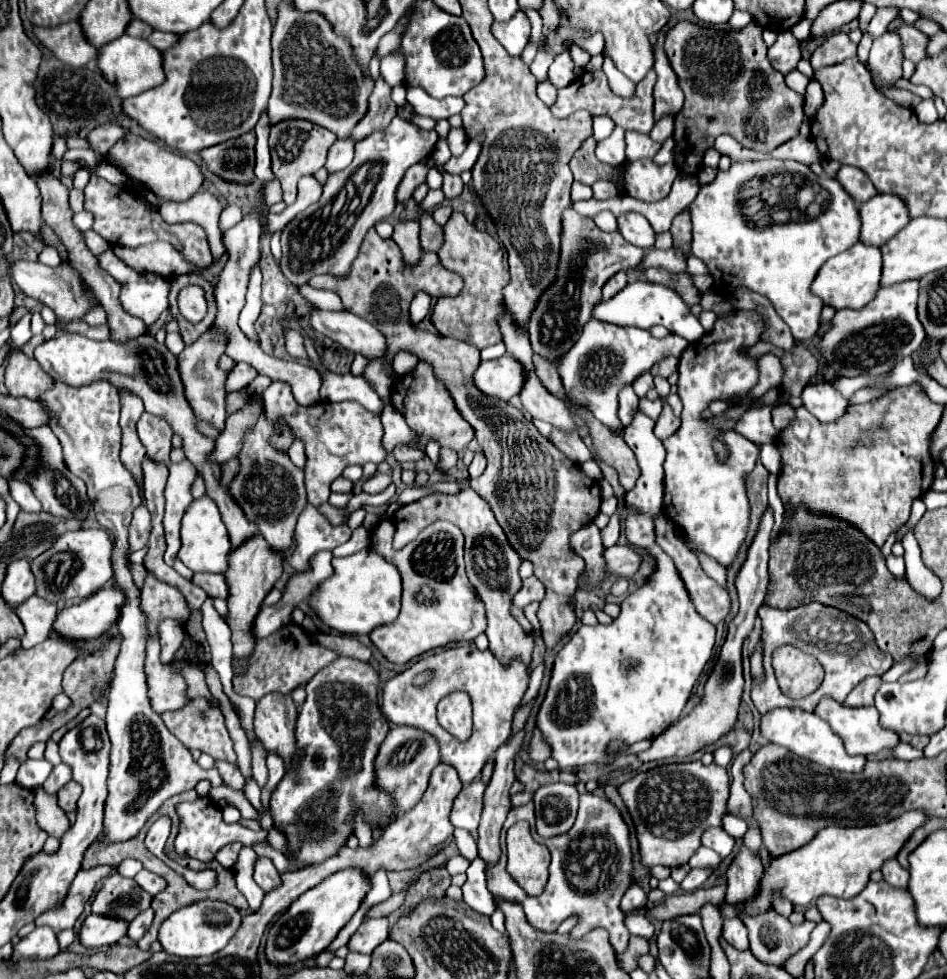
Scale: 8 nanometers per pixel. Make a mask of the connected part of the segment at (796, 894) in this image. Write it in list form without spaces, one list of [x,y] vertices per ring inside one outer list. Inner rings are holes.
[[[909,810],[905,814],[901,814],[899,818],[895,820],[889,820],[885,824],[875,824],[875,826],[857,826],[857,828],[841,828],[841,826],[827,826],[823,828],[809,844],[805,844],[803,848],[799,850],[793,850],[789,854],[783,854],[779,858],[773,858],[769,870],[765,870],[763,874],[763,880],[761,880],[761,892],[757,896],[757,900],[749,902],[745,908],[745,912],[765,912],[767,906],[771,906],[771,892],[775,888],[779,888],[779,892],[791,900],[795,906],[801,906],[801,908],[809,908],[811,902],[815,902],[819,896],[823,894],[829,894],[829,896],[835,896],[835,898],[843,898],[843,900],[851,900],[855,898],[869,882],[869,876],[871,872],[875,870],[881,870],[881,866],[895,858],[899,854],[899,850],[903,848],[903,844],[911,838],[911,834],[921,828],[925,822],[927,822],[927,814],[921,812],[921,810]]]

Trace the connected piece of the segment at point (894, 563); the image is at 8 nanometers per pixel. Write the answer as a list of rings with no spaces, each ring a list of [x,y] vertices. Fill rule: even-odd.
[[[889,554],[887,556],[887,568],[897,576],[901,578],[903,572],[905,572],[905,562],[903,562],[903,556],[895,556],[895,554]]]

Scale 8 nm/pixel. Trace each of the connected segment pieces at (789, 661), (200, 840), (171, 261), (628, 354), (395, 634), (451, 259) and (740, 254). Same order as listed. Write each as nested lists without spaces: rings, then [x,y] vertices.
[[[783,645],[773,652],[771,662],[781,690],[789,698],[805,698],[821,685],[825,672],[817,659],[808,653]]]
[[[199,798],[195,802],[183,802],[183,804],[177,806],[177,814],[179,814],[181,824],[179,824],[179,832],[177,832],[177,838],[175,838],[175,852],[181,854],[181,856],[197,858],[201,862],[211,862],[215,858],[215,854],[231,842],[243,842],[245,846],[253,846],[255,842],[267,840],[265,830],[253,832],[253,830],[241,826],[239,822],[237,824],[225,824],[221,810],[209,798]]]
[[[157,241],[141,248],[113,248],[117,256],[133,270],[145,274],[155,272],[161,276],[177,276],[199,272],[199,268],[187,262],[168,242]]]
[[[591,320],[589,324],[585,324],[577,344],[561,358],[559,374],[569,398],[577,404],[587,406],[601,424],[605,424],[615,436],[619,436],[623,430],[623,424],[617,418],[617,392],[621,384],[633,384],[633,380],[639,374],[649,372],[657,360],[667,354],[681,356],[685,348],[687,340],[681,340],[681,336],[669,334],[659,340],[641,328],[621,328],[617,324]]]
[[[381,520],[371,532],[371,548],[397,564],[403,578],[403,608],[399,618],[369,634],[381,654],[395,664],[407,664],[415,656],[433,648],[449,642],[471,642],[483,634],[487,628],[485,606],[465,574],[461,530],[451,522],[435,522],[423,528],[421,534],[405,548],[393,550],[391,528],[395,528],[393,520]]]
[[[453,212],[445,224],[445,242],[439,250],[441,264],[463,278],[463,290],[451,298],[439,298],[431,322],[441,336],[449,336],[485,348],[503,340],[499,330],[499,320],[505,310],[503,288],[509,284],[511,274],[503,264],[501,244],[487,232],[477,232],[471,222],[465,220],[461,212]]]
[[[757,160],[731,164],[727,172],[719,170],[711,184],[701,186],[689,210],[693,220],[691,254],[709,266],[715,290],[731,292],[735,286],[745,284],[773,302],[795,340],[813,338],[819,328],[823,302],[811,292],[811,282],[831,256],[837,256],[859,242],[859,206],[845,188],[835,178],[817,176],[809,166],[795,160]]]

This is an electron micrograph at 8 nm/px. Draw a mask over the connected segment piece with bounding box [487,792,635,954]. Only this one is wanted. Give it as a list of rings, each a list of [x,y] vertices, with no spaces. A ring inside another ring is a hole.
[[[585,792],[581,794],[579,802],[579,814],[573,824],[573,828],[561,836],[553,838],[541,838],[535,832],[535,808],[533,802],[513,808],[503,824],[500,834],[501,858],[493,866],[493,872],[487,872],[487,888],[497,900],[517,902],[523,906],[523,912],[529,920],[529,924],[543,932],[553,932],[563,920],[577,916],[577,924],[571,930],[573,940],[581,940],[585,934],[589,934],[595,928],[605,928],[609,932],[609,942],[617,954],[625,952],[629,946],[629,930],[625,926],[625,914],[619,908],[619,902],[625,894],[625,890],[635,884],[633,878],[633,852],[629,842],[629,826],[623,820],[619,808],[611,804],[607,798],[601,798],[597,794]],[[519,820],[527,820],[533,828],[533,836],[537,842],[547,844],[551,850],[551,864],[549,864],[549,880],[545,884],[545,890],[529,898],[529,894],[513,882],[511,874],[507,874],[506,833],[507,828],[513,826]]]

